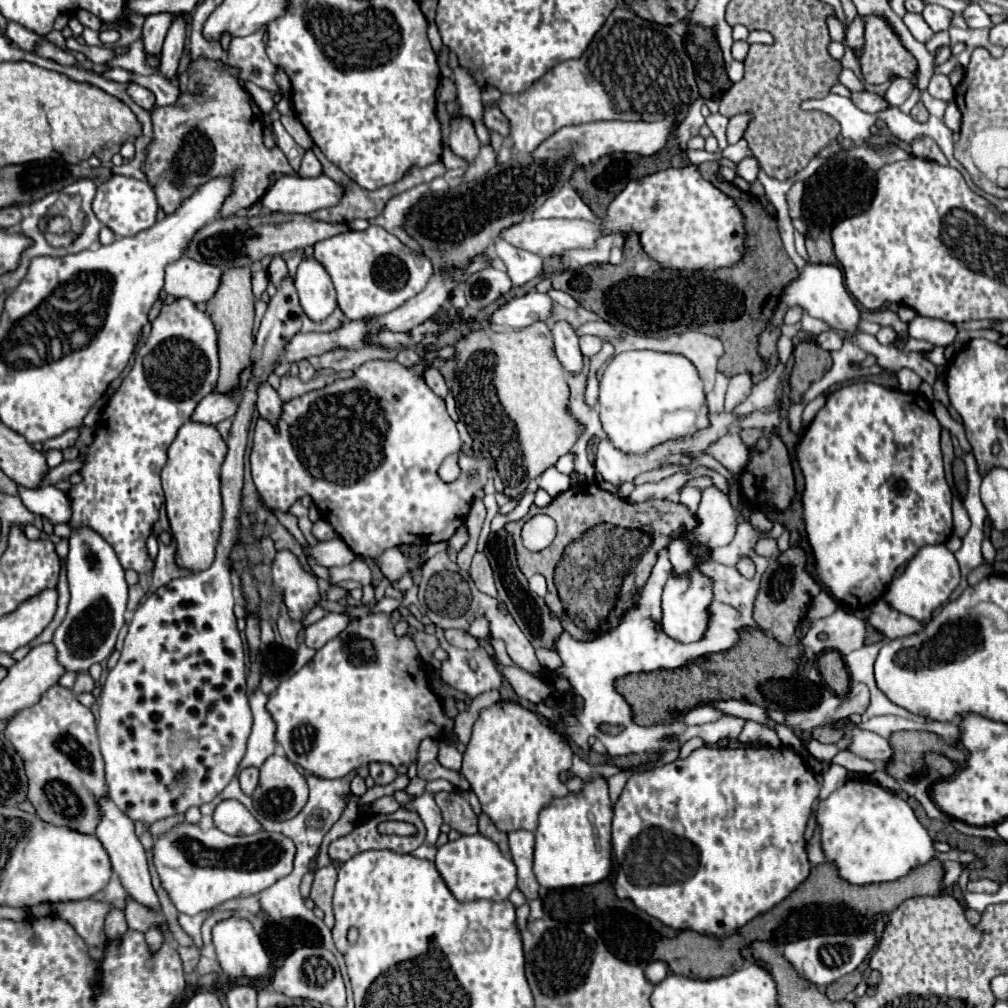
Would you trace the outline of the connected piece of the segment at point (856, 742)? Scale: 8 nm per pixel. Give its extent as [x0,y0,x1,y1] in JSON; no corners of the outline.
[846,728,894,762]

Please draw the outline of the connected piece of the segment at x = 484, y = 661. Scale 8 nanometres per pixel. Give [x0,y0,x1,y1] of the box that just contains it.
[436,628,502,698]

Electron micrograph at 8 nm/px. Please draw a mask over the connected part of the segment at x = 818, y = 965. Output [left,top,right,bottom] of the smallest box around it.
[784,932,874,988]

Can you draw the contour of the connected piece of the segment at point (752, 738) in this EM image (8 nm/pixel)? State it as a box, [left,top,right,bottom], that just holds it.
[738,722,778,746]

